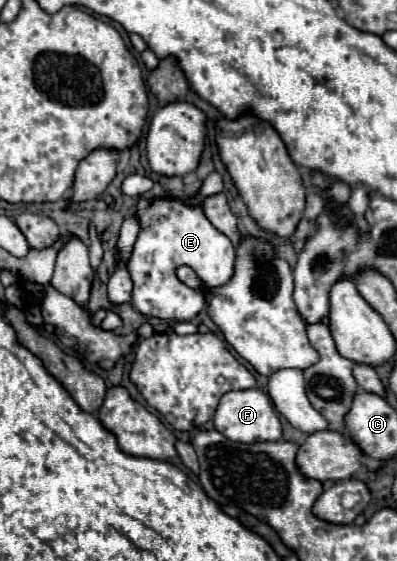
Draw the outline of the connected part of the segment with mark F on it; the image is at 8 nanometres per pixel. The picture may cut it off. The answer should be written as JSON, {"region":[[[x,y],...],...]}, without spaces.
{"region":[[[257,388],[251,390],[233,390],[221,396],[217,412],[213,416],[213,426],[225,438],[233,442],[275,442],[281,440],[281,422],[277,410],[273,408],[267,394]]]}

